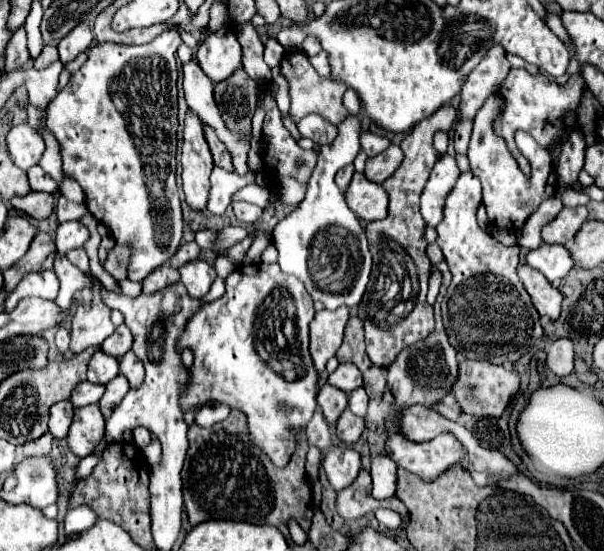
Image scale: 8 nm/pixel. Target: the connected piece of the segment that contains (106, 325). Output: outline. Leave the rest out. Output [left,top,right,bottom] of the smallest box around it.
[70,279,114,353]

